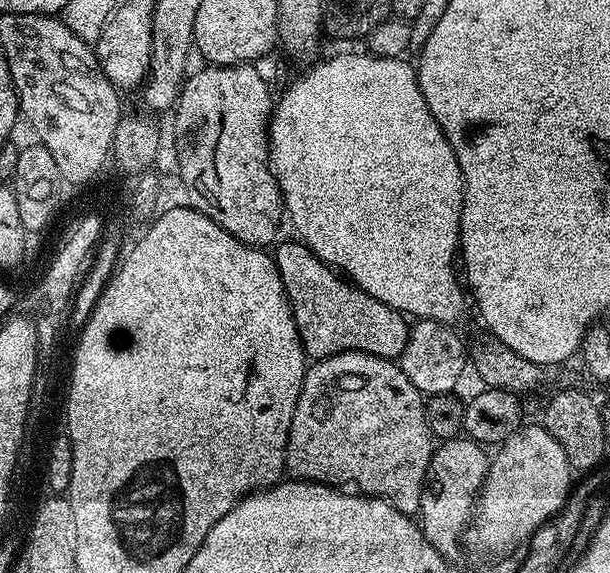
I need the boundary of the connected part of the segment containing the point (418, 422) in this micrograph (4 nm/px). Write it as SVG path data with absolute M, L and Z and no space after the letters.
M350 350L308 365L287 441L285 470L292 479L321 482L336 488L354 487L372 498L383 498L403 514L415 516L419 513L432 453L433 435L427 423L424 395L392 359Z

